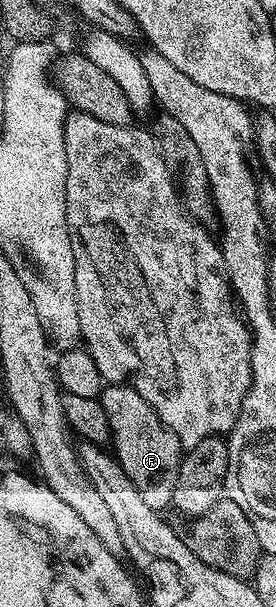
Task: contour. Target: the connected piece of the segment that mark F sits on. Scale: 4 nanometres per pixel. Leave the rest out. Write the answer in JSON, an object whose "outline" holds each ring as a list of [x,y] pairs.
{"outline":[[[132,384],[106,385],[99,400],[109,414],[111,450],[117,463],[123,472],[127,472],[135,488],[139,488],[139,496],[143,496],[143,500],[151,504],[153,510],[164,511],[164,506],[168,507],[173,501],[175,480],[179,476],[183,457],[181,442]]]}

